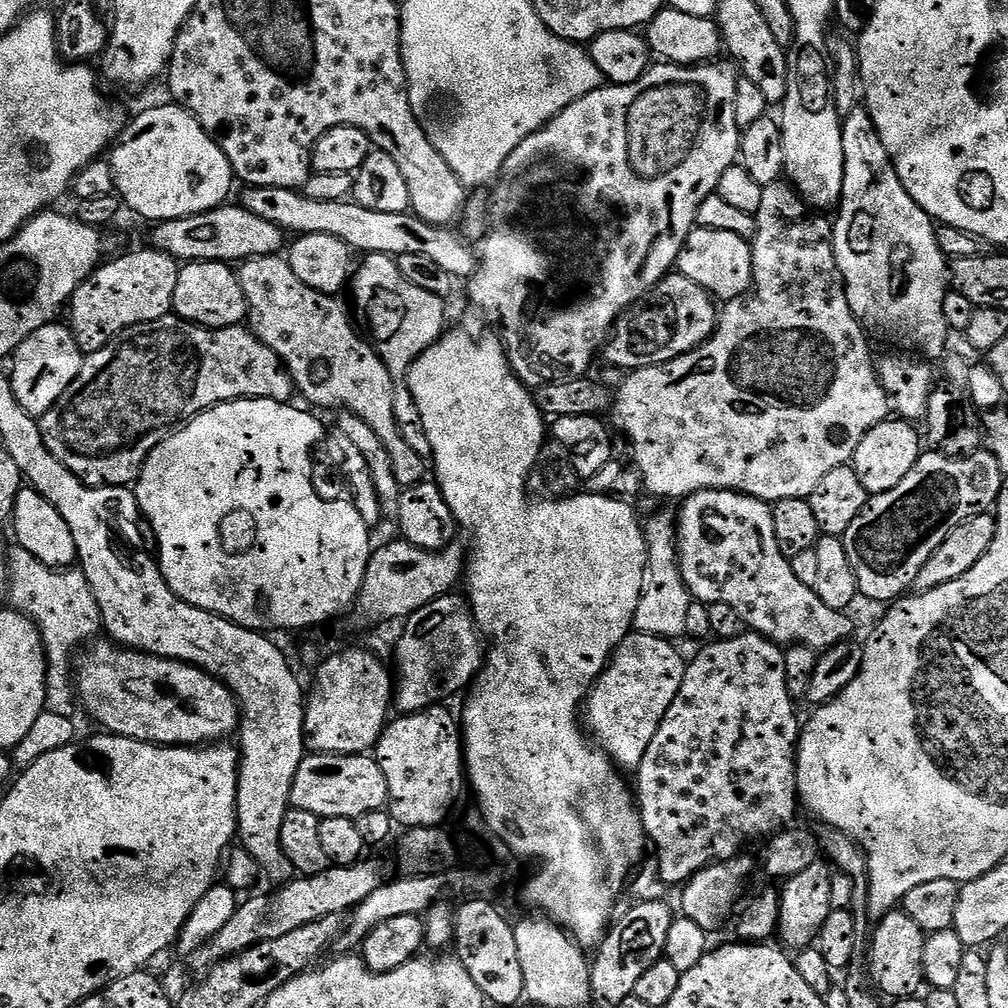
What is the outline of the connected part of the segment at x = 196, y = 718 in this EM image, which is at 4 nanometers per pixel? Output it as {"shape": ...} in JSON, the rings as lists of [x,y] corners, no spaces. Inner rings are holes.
{"shape":[[[111,638],[100,639],[93,639],[79,653],[80,661],[77,659],[74,664],[74,683],[83,711],[85,708],[104,727],[101,729],[105,733],[125,736],[131,740],[144,740],[148,744],[204,746],[209,742],[223,741],[220,740],[223,736],[231,732],[233,735],[239,729],[242,715],[240,705],[236,703],[236,697],[230,689],[212,673],[194,664],[185,664],[183,660],[165,660],[149,652],[125,648]]]}

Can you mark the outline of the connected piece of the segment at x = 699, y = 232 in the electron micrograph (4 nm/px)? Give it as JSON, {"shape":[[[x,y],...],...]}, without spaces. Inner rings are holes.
{"shape":[[[695,227],[682,246],[676,268],[679,275],[698,282],[717,301],[727,302],[743,296],[752,285],[752,246],[738,234]]]}

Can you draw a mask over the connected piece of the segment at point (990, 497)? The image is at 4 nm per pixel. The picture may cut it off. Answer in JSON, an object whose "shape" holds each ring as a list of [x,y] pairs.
{"shape":[[[931,450],[925,451],[918,458],[918,462],[914,466],[914,470],[910,474],[906,474],[906,478],[902,478],[902,482],[898,482],[898,486],[894,486],[894,490],[884,492],[880,496],[873,496],[869,499],[867,506],[862,510],[862,514],[858,514],[858,518],[854,518],[854,522],[850,522],[850,530],[846,530],[842,537],[846,546],[846,558],[850,558],[850,566],[854,570],[854,578],[856,586],[861,597],[864,596],[868,600],[888,600],[887,602],[895,602],[905,595],[915,585],[918,578],[918,570],[922,570],[922,566],[926,566],[926,562],[930,558],[930,554],[934,554],[934,550],[938,550],[938,546],[942,546],[942,542],[946,542],[946,534],[950,534],[950,530],[954,530],[954,526],[958,526],[963,520],[969,516],[978,516],[989,511],[991,504],[995,505],[1000,499],[1000,492],[1006,487],[1006,473],[998,466],[998,458],[994,458],[992,453],[987,450],[981,450],[970,454],[969,456],[943,456],[940,452]]]}

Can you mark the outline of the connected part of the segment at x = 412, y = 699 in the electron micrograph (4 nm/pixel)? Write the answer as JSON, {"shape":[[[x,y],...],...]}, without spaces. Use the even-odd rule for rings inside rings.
{"shape":[[[456,595],[439,596],[437,600],[422,606],[403,621],[404,633],[401,634],[400,641],[394,644],[394,656],[396,652],[394,704],[395,707],[401,708],[399,710],[401,713],[420,712],[424,708],[439,705],[447,696],[452,696],[455,692],[463,693],[484,667],[486,648],[476,627],[476,620],[472,616],[472,609],[468,607],[468,601],[463,595]]]}

